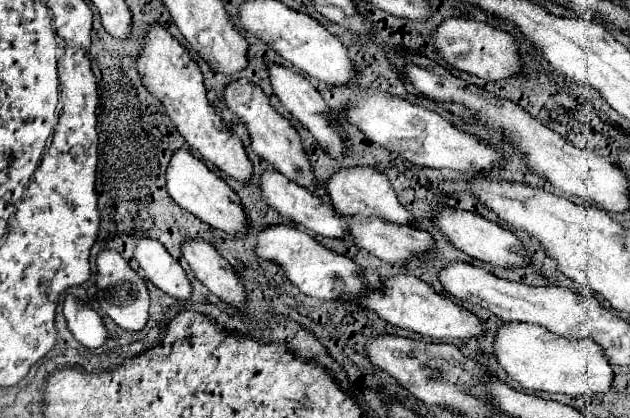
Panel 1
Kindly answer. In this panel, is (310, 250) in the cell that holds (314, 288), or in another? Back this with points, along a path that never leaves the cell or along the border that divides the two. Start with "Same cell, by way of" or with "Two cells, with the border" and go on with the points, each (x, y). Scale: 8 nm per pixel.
Same cell, by way of (314, 269)

